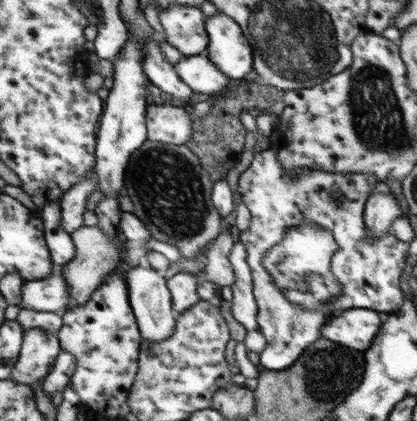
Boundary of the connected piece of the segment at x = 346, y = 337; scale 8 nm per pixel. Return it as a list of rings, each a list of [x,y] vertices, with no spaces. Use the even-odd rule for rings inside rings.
[[[368,308],[346,309],[344,314],[336,314],[330,317],[330,322],[322,325],[322,337],[365,351],[375,342],[384,317],[384,314]]]

